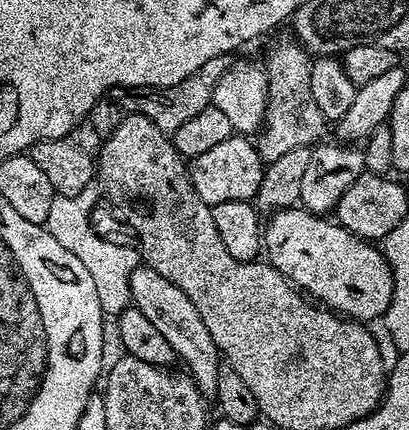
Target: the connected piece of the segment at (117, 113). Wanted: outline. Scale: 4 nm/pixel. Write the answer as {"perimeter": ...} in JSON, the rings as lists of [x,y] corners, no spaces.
{"perimeter":[[[227,55],[214,57],[214,61],[206,61],[200,71],[195,71],[186,81],[178,81],[178,85],[170,85],[163,89],[159,87],[118,87],[115,91],[109,91],[103,99],[94,105],[94,109],[87,117],[87,122],[92,123],[94,130],[100,137],[107,137],[115,127],[123,121],[126,115],[145,115],[150,121],[158,125],[158,129],[165,133],[171,133],[190,121],[202,109],[212,106],[214,89],[218,81],[227,73],[230,66],[230,59]]]}

